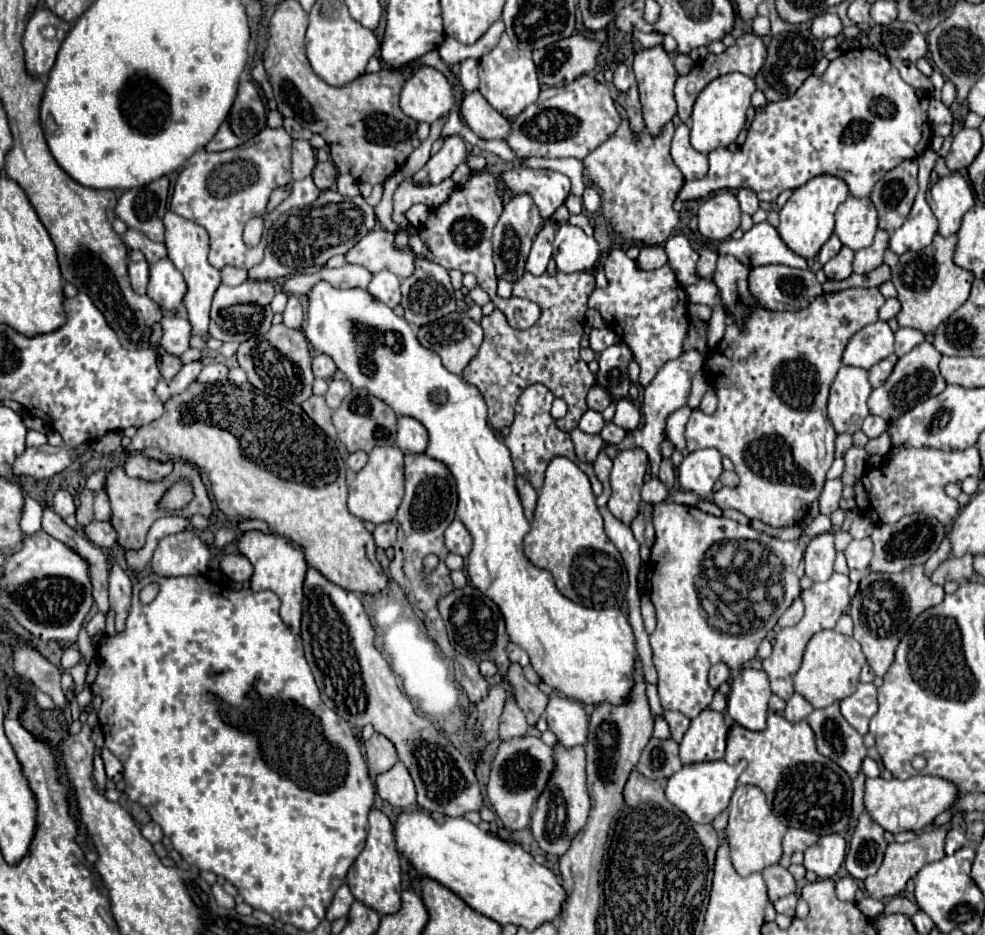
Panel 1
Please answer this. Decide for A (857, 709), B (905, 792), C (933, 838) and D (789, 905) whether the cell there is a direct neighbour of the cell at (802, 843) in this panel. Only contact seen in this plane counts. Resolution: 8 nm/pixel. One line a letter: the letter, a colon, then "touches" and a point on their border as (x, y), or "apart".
A: apart
B: apart
C: apart
D: apart

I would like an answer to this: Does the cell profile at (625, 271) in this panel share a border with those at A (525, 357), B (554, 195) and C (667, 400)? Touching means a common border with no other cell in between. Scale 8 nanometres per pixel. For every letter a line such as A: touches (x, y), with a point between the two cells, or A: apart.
A: touches (588, 297)
B: apart
C: touches (660, 369)

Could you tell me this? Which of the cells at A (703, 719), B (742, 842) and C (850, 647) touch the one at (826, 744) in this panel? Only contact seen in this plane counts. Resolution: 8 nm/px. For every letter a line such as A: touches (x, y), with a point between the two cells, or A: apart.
A: apart
B: apart
C: touches (826, 706)

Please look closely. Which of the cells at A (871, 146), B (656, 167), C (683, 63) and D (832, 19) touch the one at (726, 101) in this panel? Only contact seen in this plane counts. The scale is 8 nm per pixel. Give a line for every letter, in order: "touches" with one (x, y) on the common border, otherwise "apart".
A: touches (716, 147)
B: apart
C: apart
D: apart

